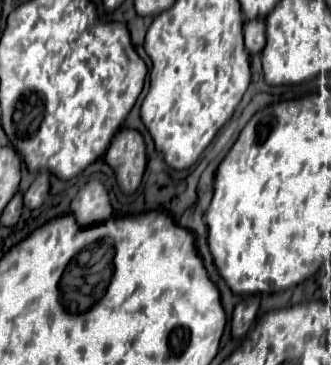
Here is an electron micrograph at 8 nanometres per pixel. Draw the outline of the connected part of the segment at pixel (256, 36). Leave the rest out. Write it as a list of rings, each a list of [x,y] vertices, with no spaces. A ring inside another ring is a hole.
[[[250,20],[244,24],[244,40],[246,40],[246,50],[254,56],[262,52],[266,44],[266,26],[262,20]]]

